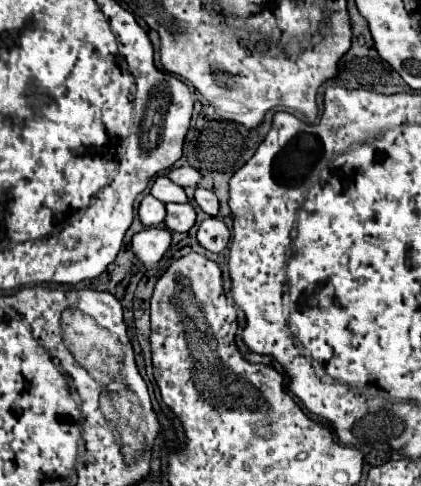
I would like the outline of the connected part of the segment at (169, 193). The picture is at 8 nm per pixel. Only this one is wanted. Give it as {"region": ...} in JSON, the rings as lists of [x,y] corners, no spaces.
{"region":[[[157,176],[153,186],[151,186],[151,194],[161,200],[161,202],[187,202],[187,196],[183,192],[181,186],[173,184],[167,176]]]}

